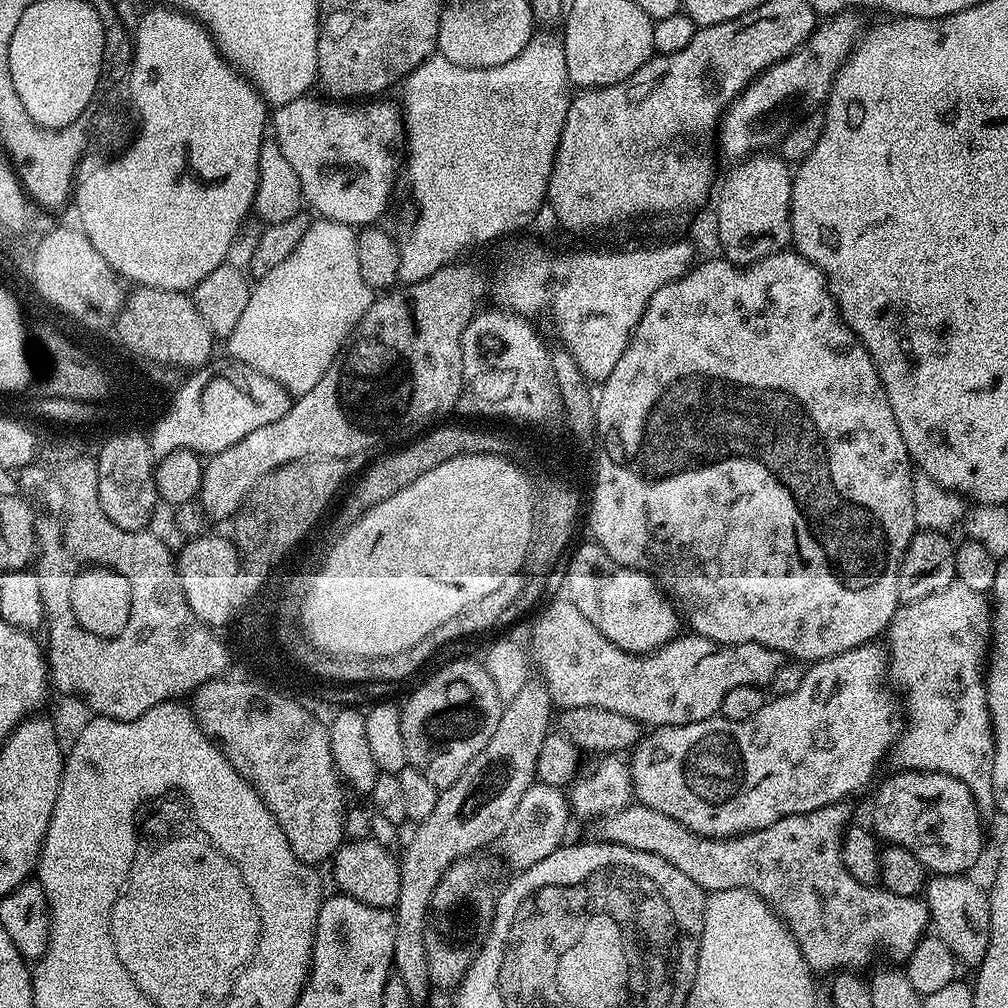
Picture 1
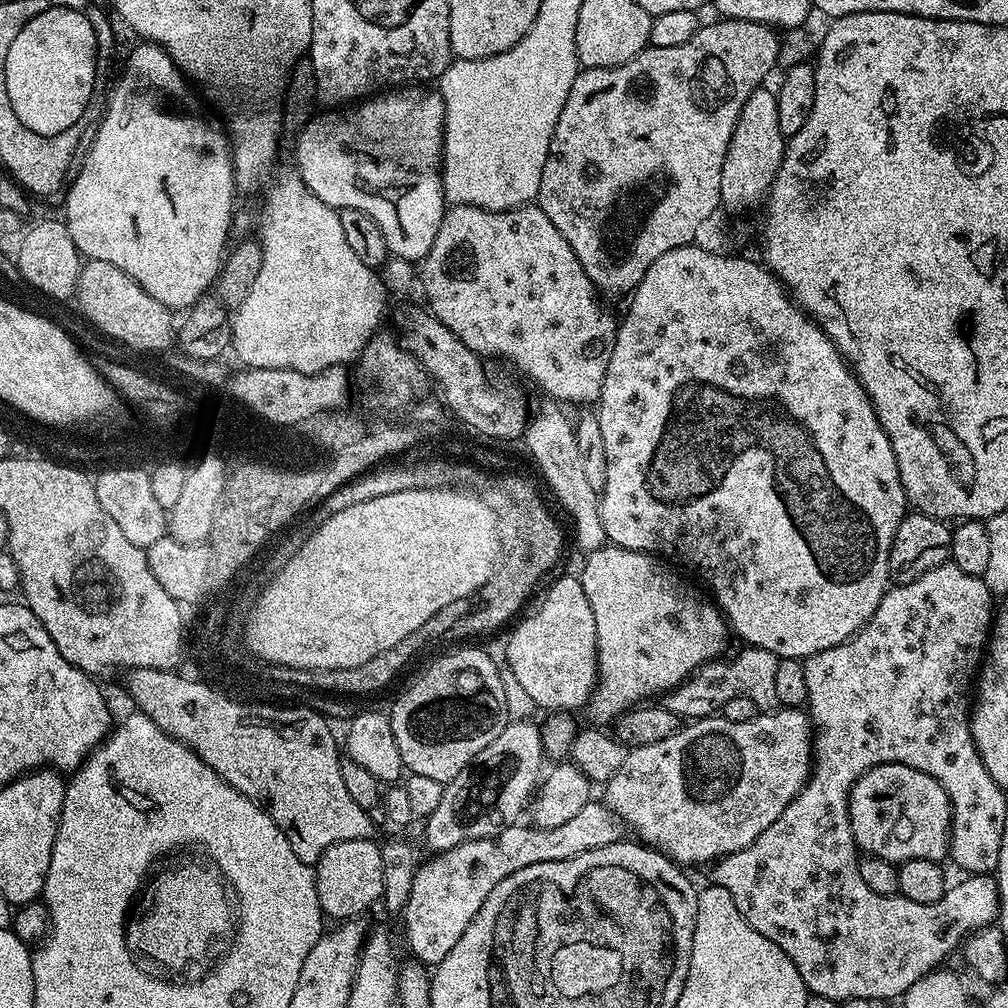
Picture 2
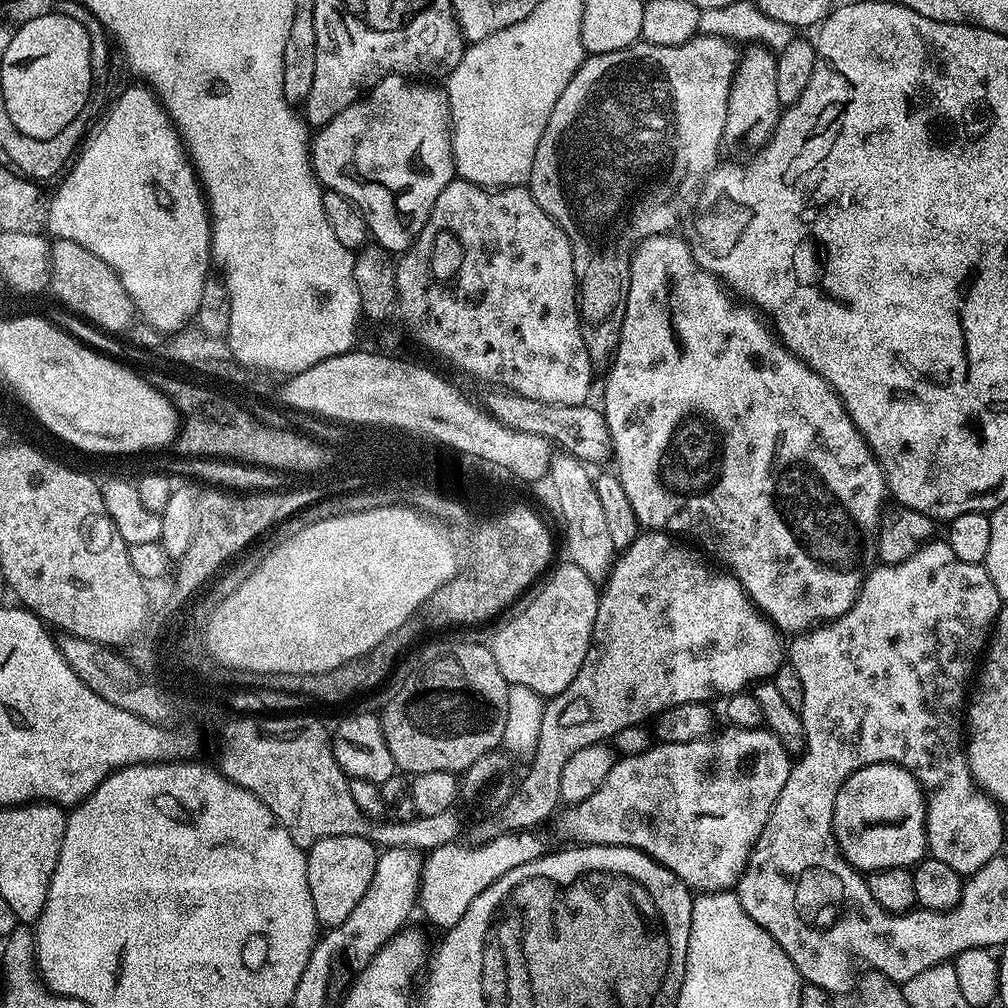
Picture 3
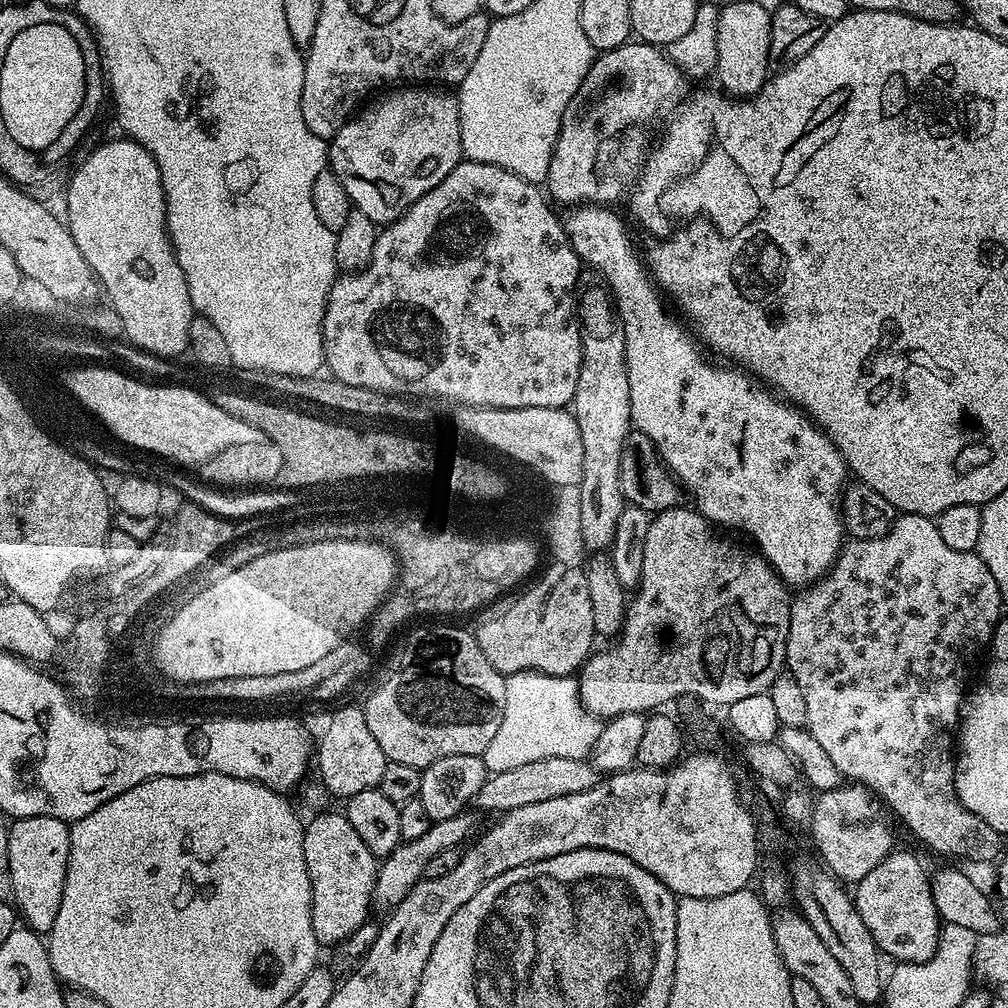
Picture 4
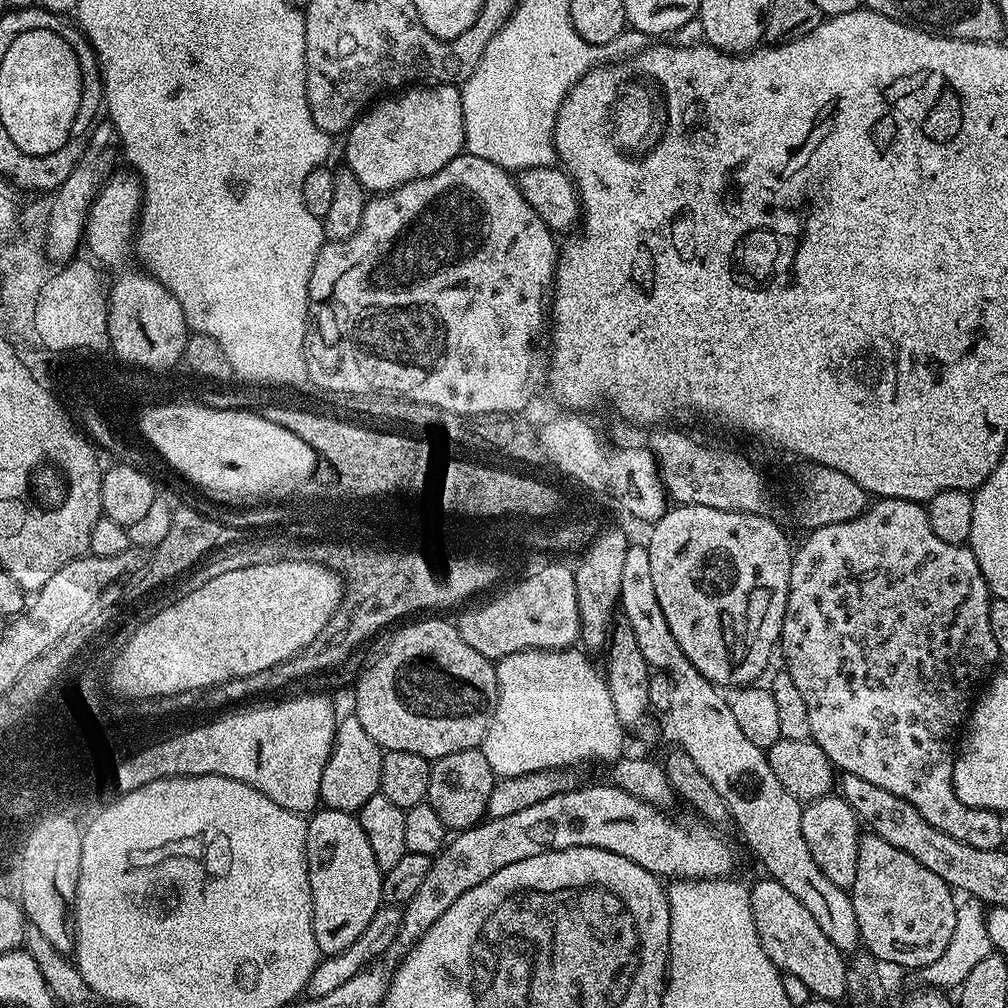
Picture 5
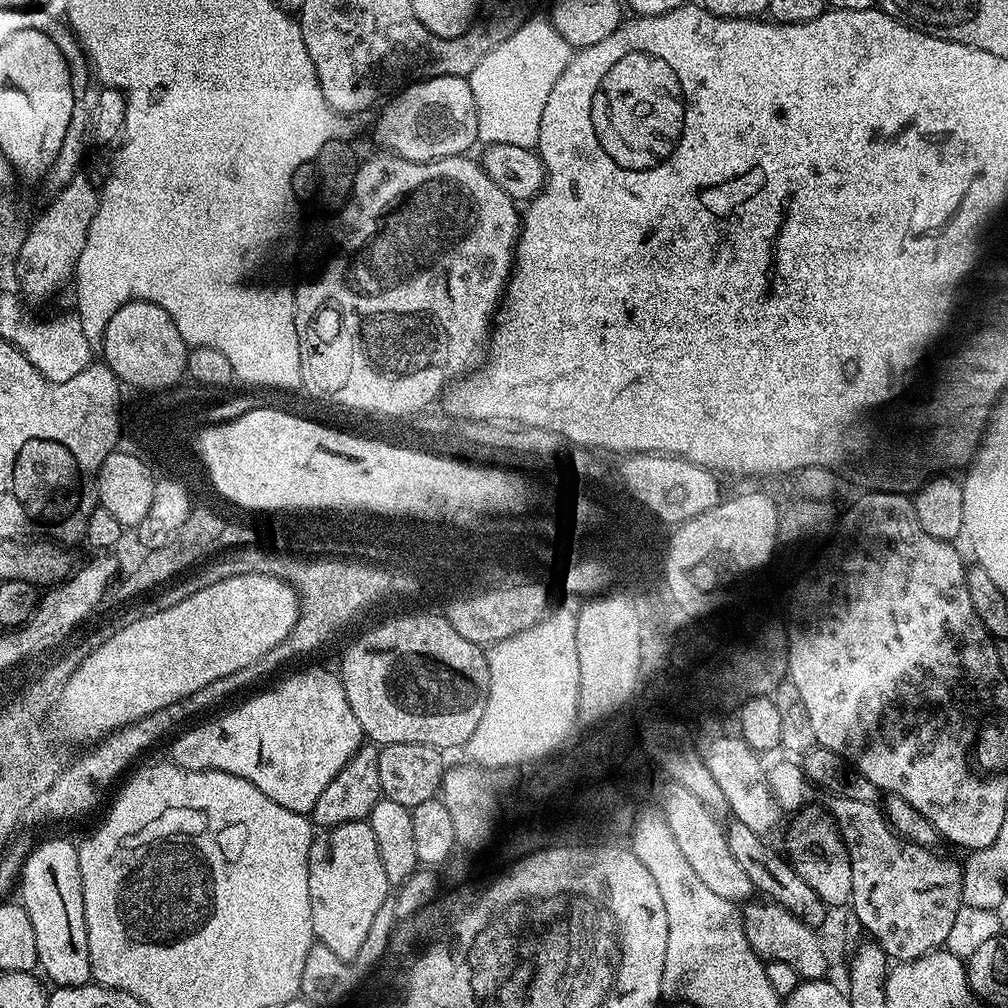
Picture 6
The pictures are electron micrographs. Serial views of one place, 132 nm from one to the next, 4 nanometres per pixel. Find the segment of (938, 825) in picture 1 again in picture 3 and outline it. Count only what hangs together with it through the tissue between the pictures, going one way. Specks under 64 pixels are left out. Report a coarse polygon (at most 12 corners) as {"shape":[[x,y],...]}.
{"shape":[[896,764],[834,798],[835,847],[864,874],[929,851],[926,794]]}

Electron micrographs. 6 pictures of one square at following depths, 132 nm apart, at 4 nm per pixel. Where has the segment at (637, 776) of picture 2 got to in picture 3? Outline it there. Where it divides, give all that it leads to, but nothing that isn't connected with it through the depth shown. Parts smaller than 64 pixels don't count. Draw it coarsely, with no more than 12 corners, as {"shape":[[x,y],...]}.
{"shape":[[763,727],[617,759],[576,846],[735,889],[793,761]]}

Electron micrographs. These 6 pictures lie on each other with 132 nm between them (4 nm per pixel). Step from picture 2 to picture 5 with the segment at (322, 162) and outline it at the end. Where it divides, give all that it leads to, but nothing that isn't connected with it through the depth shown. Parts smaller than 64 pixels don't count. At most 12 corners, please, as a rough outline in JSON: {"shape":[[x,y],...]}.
{"shape":[[454,84],[373,103],[346,133],[365,193],[433,176],[465,151]]}

